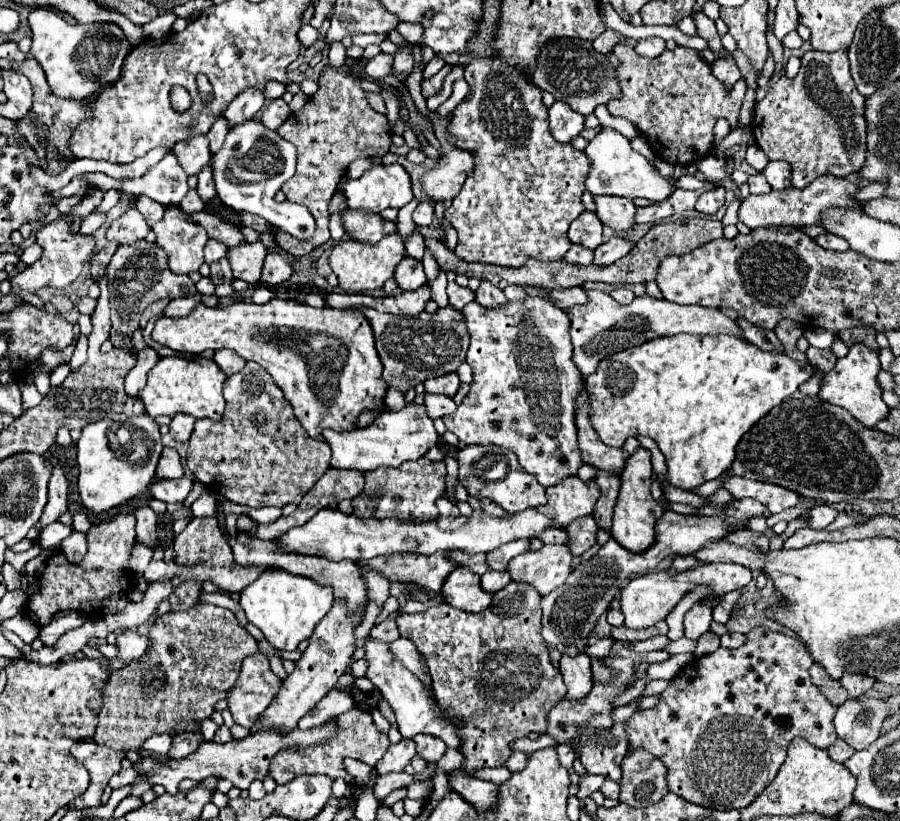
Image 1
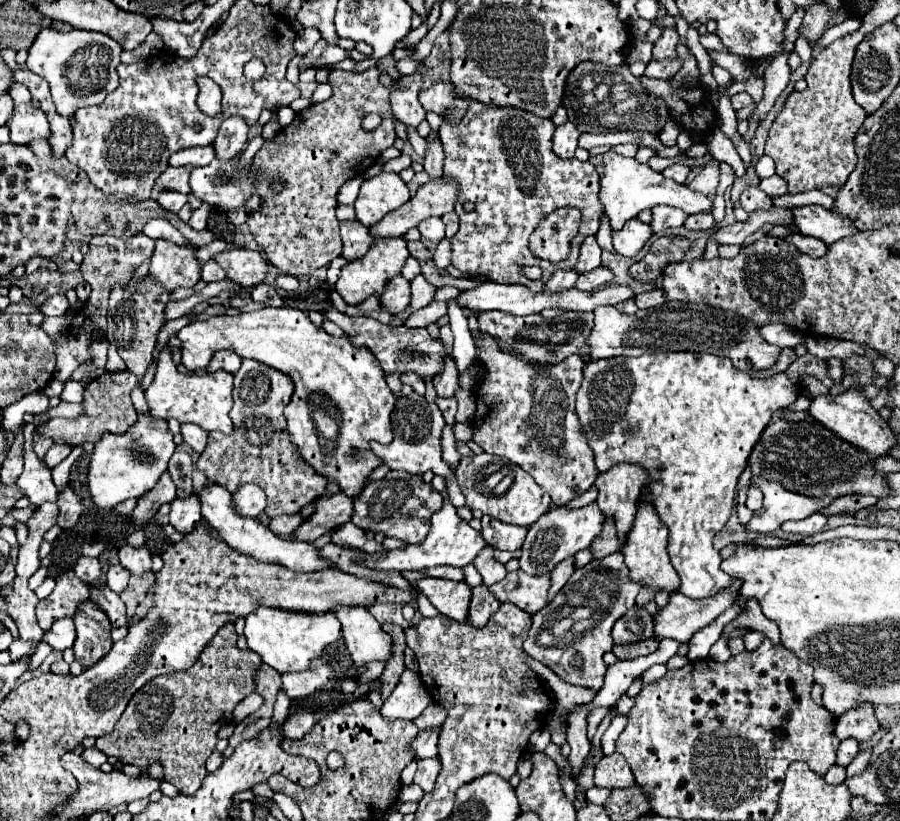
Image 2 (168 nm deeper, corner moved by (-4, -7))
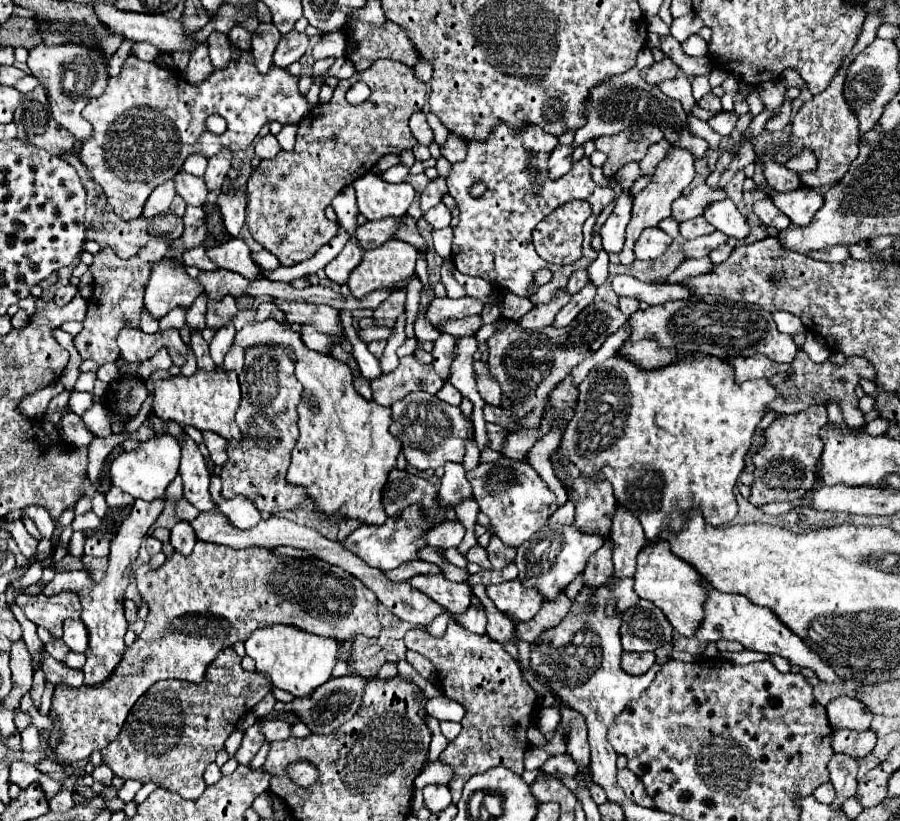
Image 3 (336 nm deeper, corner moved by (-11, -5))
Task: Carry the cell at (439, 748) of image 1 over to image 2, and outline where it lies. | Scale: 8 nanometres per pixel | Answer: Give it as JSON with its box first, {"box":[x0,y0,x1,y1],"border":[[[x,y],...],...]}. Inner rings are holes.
{"box":[414,758,440,792],"border":[[[438,758],[418,760],[418,770],[416,770],[416,776],[414,776],[414,784],[418,784],[424,792],[434,790],[434,782],[436,782],[438,772],[440,772]]]}

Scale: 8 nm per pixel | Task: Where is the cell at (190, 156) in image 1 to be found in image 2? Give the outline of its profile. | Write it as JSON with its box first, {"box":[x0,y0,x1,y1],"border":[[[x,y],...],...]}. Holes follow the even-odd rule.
{"box":[152,166,190,200],"border":[[[168,166],[168,168],[164,170],[164,174],[158,178],[158,182],[154,182],[152,200],[156,200],[156,198],[158,198],[158,190],[174,190],[174,192],[188,194],[188,192],[190,192],[188,178],[190,178],[190,170]]]}

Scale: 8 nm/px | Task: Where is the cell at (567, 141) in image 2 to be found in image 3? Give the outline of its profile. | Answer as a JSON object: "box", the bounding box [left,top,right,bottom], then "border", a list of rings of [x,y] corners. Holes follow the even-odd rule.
{"box":[549,144,573,176],"border":[[[557,144],[555,150],[551,152],[551,158],[549,158],[549,176],[563,176],[571,170],[573,166],[573,146],[565,146],[565,144]]]}

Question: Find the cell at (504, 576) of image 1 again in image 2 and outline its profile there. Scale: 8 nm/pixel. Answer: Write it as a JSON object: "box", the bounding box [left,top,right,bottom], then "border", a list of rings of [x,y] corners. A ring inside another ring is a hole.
{"box":[468,584,498,628],"border":[[[482,584],[472,588],[472,602],[470,602],[470,614],[468,614],[468,624],[474,628],[486,626],[490,616],[498,610],[498,600],[490,594],[490,590]]]}

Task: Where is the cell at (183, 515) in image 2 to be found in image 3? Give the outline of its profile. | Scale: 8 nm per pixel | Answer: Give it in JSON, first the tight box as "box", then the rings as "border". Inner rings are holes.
{"box":[171,520,197,556],"border":[[[179,520],[173,526],[173,530],[171,530],[171,544],[173,544],[173,548],[187,556],[193,550],[195,542],[197,542],[197,536],[193,532],[193,526],[187,520]]]}

